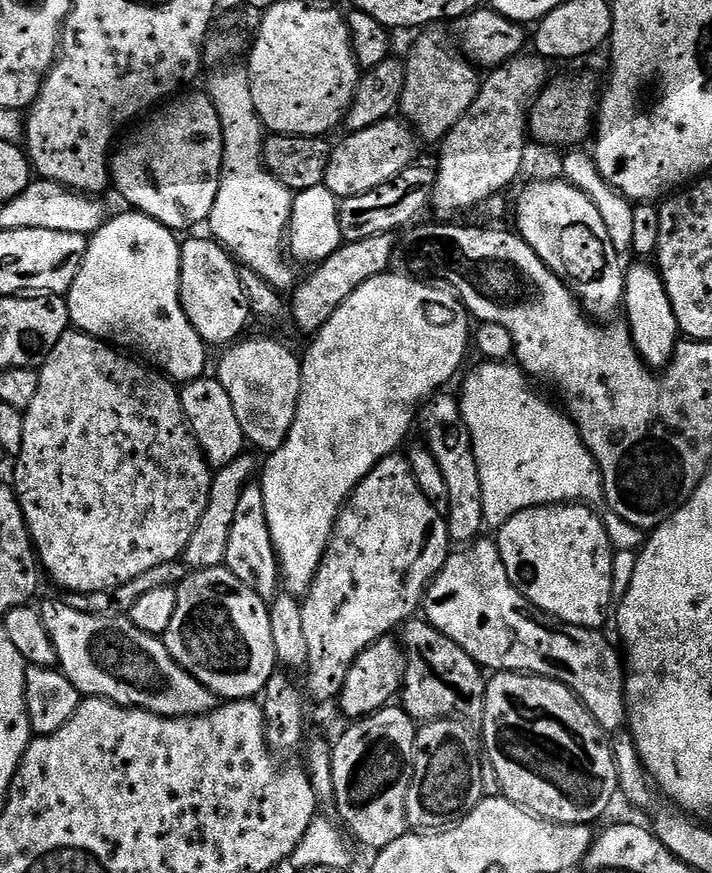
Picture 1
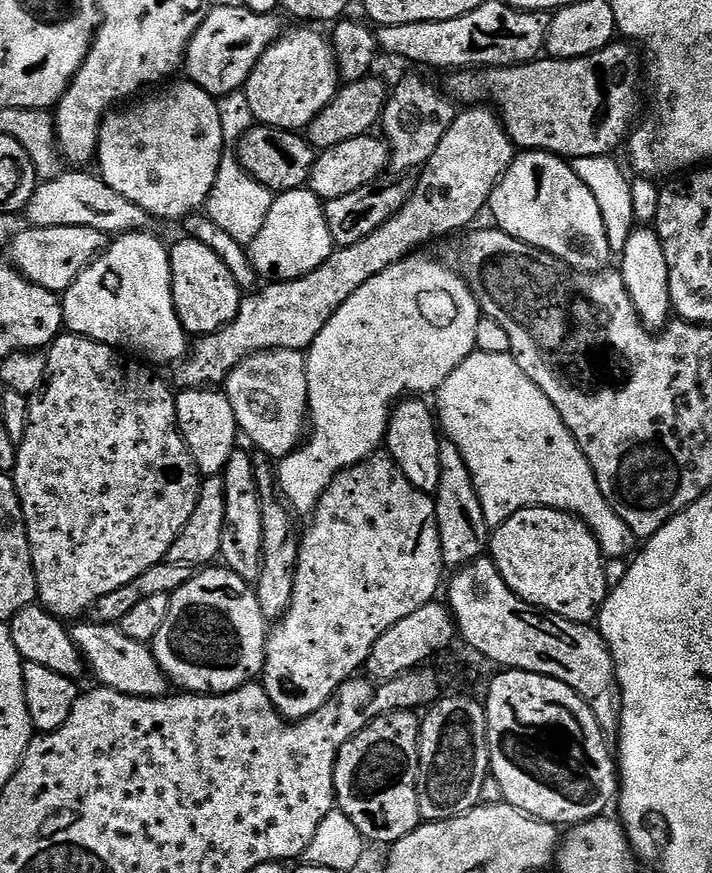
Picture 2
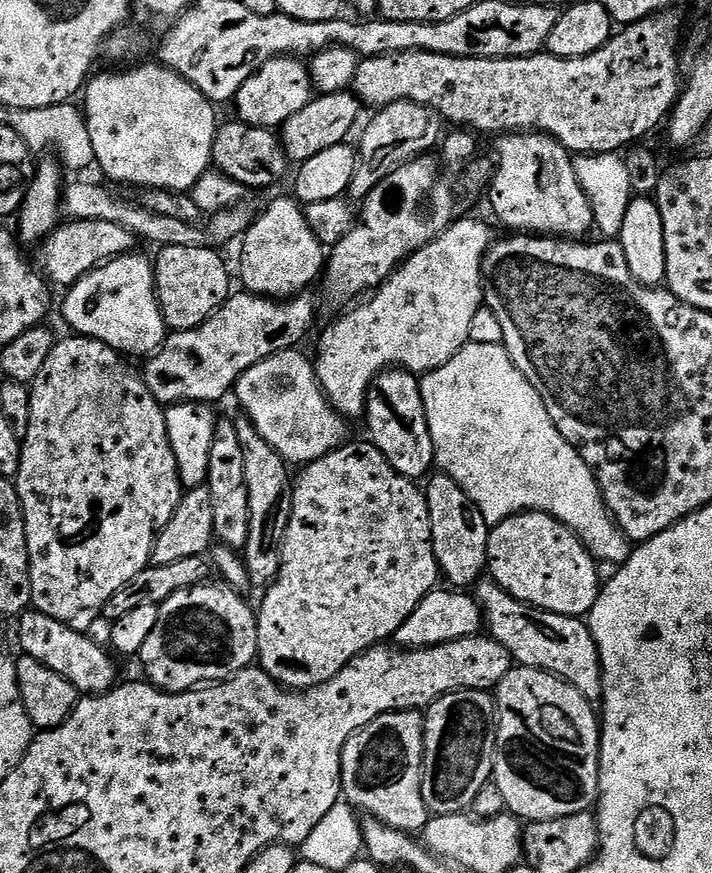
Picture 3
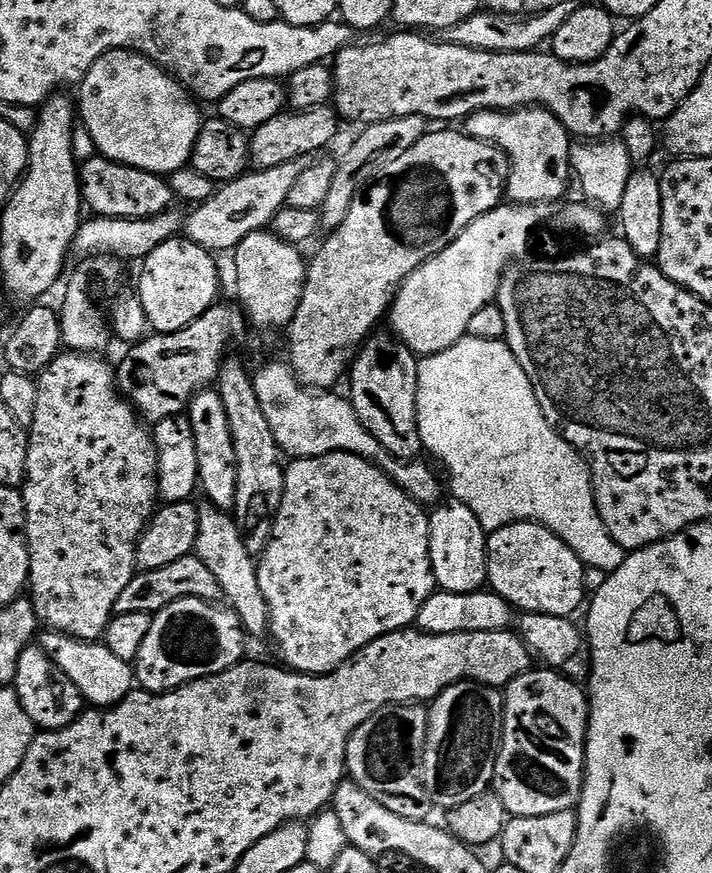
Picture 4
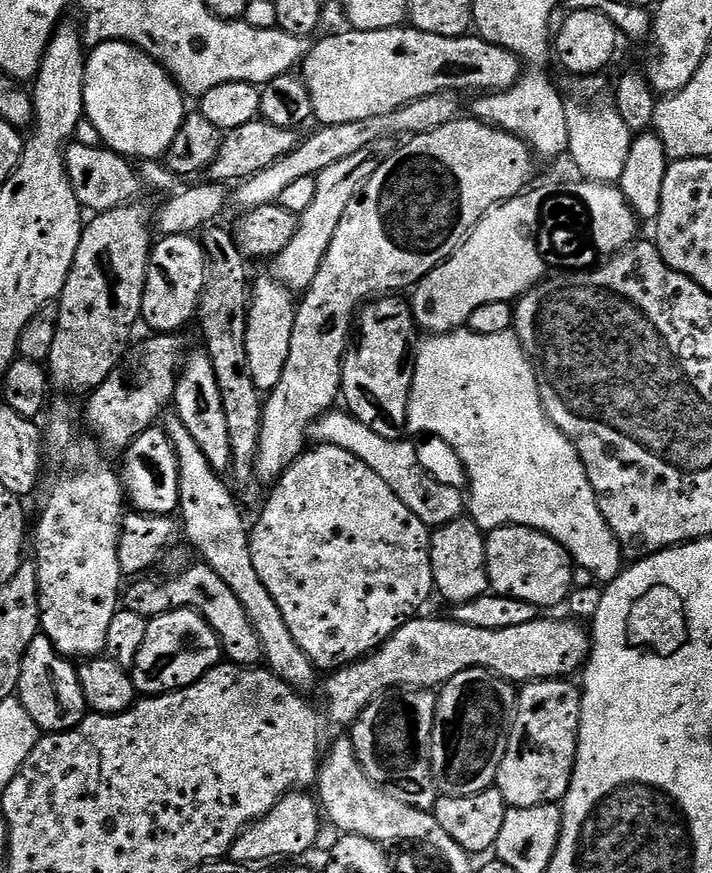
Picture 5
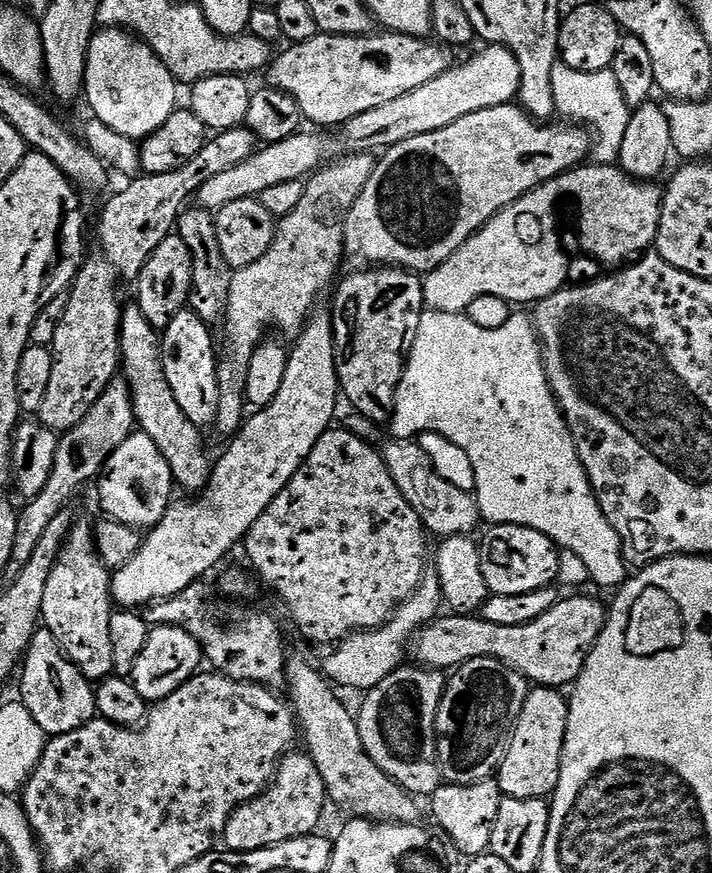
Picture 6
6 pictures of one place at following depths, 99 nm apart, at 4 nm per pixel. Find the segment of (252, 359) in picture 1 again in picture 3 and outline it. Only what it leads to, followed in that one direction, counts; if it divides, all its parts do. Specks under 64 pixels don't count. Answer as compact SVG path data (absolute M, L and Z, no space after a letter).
M291 348L250 366L234 389L234 397L244 407L243 415L292 466L312 464L349 439L349 421L332 407L316 376L315 363L302 353Z

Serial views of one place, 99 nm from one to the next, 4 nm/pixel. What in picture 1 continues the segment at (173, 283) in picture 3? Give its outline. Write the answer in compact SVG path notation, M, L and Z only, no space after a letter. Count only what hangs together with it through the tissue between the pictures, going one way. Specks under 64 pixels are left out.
M211 238L205 240L184 240L180 245L180 301L182 310L186 310L186 318L190 318L190 326L198 330L205 345L231 345L245 335L244 327L250 321L250 309L246 290L240 281L240 268L231 252L223 244Z

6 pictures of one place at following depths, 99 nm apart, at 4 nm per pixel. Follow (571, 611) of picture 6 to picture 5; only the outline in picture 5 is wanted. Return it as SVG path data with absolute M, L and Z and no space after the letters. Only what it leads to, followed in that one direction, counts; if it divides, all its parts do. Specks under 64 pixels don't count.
M451 618L445 620L407 620L379 648L367 656L345 664L331 673L325 686L328 716L336 724L351 726L375 696L393 690L414 688L439 689L462 670L484 668L495 676L523 686L534 680L572 678L583 669L592 651L590 632L576 620L537 618L526 626L509 626L506 630L478 630Z

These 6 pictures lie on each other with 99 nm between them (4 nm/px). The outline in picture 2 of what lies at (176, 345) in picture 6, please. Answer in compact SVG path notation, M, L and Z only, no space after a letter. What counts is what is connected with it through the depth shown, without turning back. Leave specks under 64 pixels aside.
M243 450L232 453L223 470L226 490L226 522L222 526L219 559L238 578L255 582L262 570L262 506L256 481L256 464Z

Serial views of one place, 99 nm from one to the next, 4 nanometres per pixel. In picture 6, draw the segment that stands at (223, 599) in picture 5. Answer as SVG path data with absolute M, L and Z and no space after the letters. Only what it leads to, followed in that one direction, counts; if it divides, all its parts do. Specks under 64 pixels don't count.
M197 582L186 586L182 594L172 596L168 600L157 600L143 609L144 621L149 626L174 626L191 634L200 644L200 650L205 661L208 660L213 669L221 676L229 676L242 682L262 684L265 686L283 685L286 677L284 667L286 665L286 651L284 652L284 636L276 625L276 620L268 612L247 612L240 608L237 612L228 612L216 624L216 608L212 605L212 592L207 588L207 583Z

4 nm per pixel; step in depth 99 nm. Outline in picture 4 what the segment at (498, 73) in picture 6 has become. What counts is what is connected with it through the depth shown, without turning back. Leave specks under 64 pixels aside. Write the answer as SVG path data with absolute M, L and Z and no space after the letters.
M303 156L270 170L248 170L236 180L221 183L209 200L202 201L189 211L192 213L182 224L183 235L207 252L231 253L250 234L265 231L271 225L277 212L287 205L294 182L298 182L298 177L306 171L309 163L309 157Z

